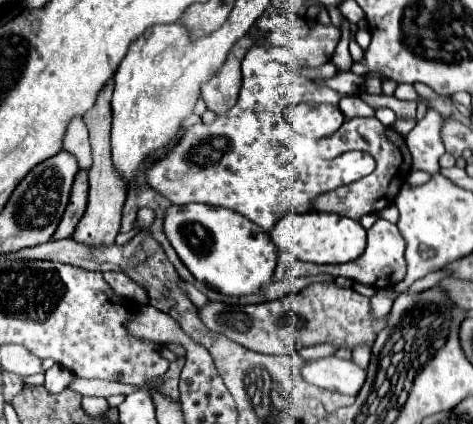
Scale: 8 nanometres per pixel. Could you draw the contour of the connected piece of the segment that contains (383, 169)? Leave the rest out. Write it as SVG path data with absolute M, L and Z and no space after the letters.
M363 117L349 119L333 135L319 139L317 145L319 145L319 155L323 159L333 159L345 151L359 149L359 151L371 153L373 159L377 161L373 175L367 175L359 181L353 181L345 187L339 187L335 191L329 191L329 193L313 199L313 209L327 211L327 213L341 213L343 217L349 217L355 221L359 221L367 213L379 213L385 207L393 205L393 201L395 201L393 197L397 197L397 193L399 193L401 185L407 181L407 173L411 169L411 153L405 145L405 139L395 129L385 127L375 117L371 117L371 119L363 119Z

